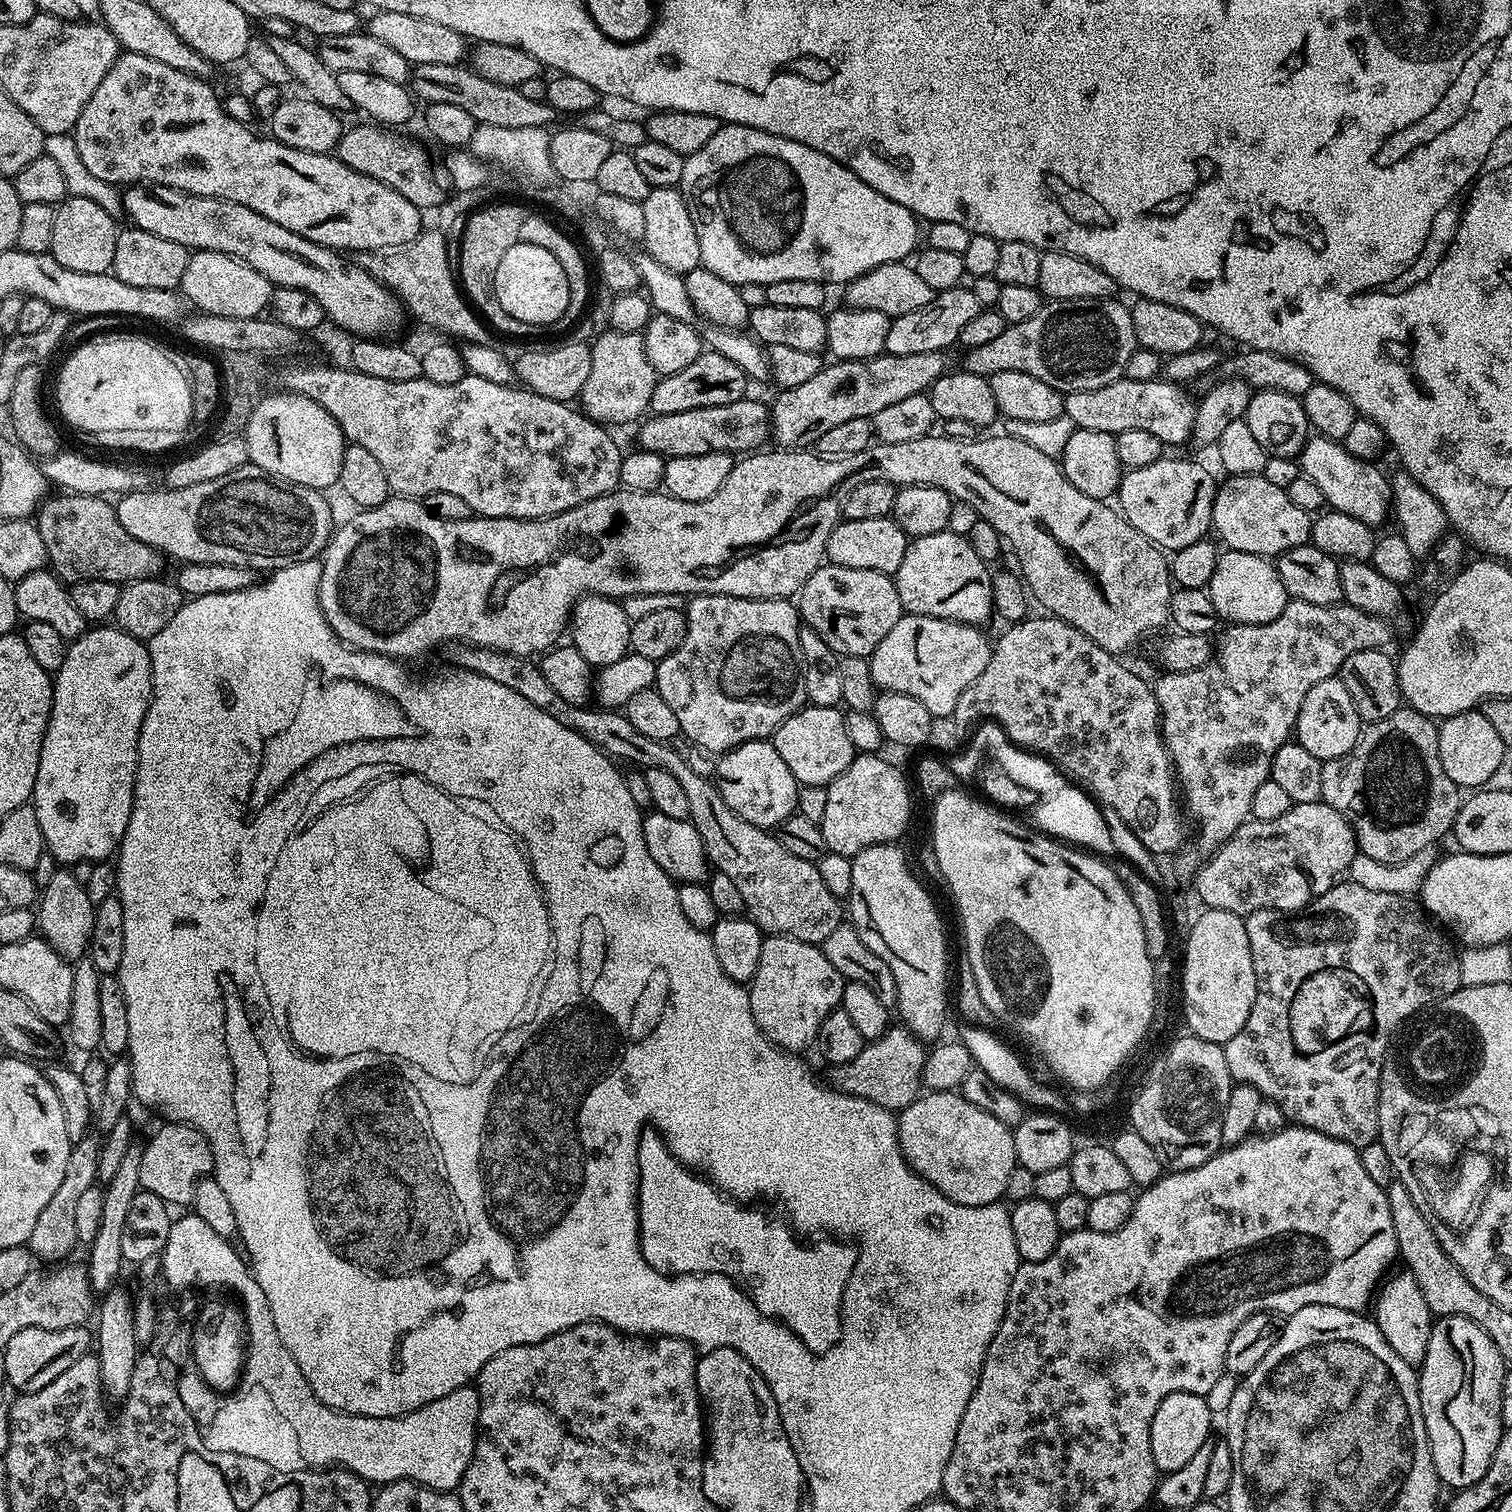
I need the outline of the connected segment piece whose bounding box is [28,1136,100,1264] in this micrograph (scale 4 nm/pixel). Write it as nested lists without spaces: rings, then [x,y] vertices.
[[[87,1136],[73,1143],[69,1161],[66,1162],[65,1177],[58,1186],[57,1193],[47,1202],[45,1209],[38,1214],[38,1219],[34,1222],[34,1229],[31,1231],[31,1238],[28,1247],[31,1249],[33,1257],[46,1260],[45,1263],[54,1264],[64,1259],[79,1243],[77,1231],[75,1229],[75,1213],[79,1199],[84,1191],[95,1187],[97,1183],[97,1164],[100,1157],[100,1144],[94,1137]]]

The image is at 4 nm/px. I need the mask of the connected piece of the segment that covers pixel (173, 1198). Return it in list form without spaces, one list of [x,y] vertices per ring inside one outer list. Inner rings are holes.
[[[164,1122],[164,1125],[142,1148],[142,1166],[138,1170],[141,1189],[158,1194],[170,1206],[191,1205],[194,1186],[203,1176],[213,1175],[210,1142],[194,1126],[179,1122]]]

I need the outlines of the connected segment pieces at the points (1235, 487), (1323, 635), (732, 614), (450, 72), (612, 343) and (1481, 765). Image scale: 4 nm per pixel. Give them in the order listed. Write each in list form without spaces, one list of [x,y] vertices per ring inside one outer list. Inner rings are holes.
[[[1263,474],[1258,476],[1228,476],[1225,481],[1225,484],[1223,481],[1217,487],[1214,510],[1212,511],[1212,528],[1220,535],[1225,549],[1275,558],[1286,550],[1294,550],[1294,546],[1302,546],[1311,541],[1313,517],[1306,510],[1294,506],[1294,502],[1290,502],[1287,488],[1279,488],[1274,486],[1274,482],[1266,482]]]
[[[1289,599],[1288,605],[1282,610],[1282,614],[1278,614],[1278,618],[1274,618],[1269,624],[1232,624],[1225,627],[1228,629],[1224,633],[1221,631],[1215,637],[1212,659],[1208,663],[1198,666],[1198,670],[1186,670],[1185,672],[1168,670],[1163,673],[1165,676],[1160,681],[1155,681],[1154,691],[1160,707],[1160,734],[1163,736],[1164,744],[1168,747],[1172,757],[1175,779],[1178,781],[1182,792],[1182,787],[1184,787],[1184,792],[1188,795],[1186,812],[1190,820],[1190,815],[1192,815],[1193,822],[1197,824],[1196,832],[1200,835],[1202,847],[1208,848],[1207,850],[1219,848],[1236,833],[1238,826],[1242,826],[1245,820],[1249,819],[1250,801],[1254,799],[1254,793],[1257,792],[1258,786],[1262,786],[1262,782],[1270,779],[1272,759],[1276,751],[1284,744],[1289,743],[1296,726],[1298,710],[1302,710],[1302,698],[1306,698],[1306,694],[1310,694],[1310,686],[1318,686],[1318,682],[1337,675],[1342,662],[1346,662],[1346,658],[1350,658],[1350,654],[1358,654],[1358,650],[1387,649],[1389,647],[1387,644],[1392,640],[1392,628],[1388,623],[1389,621],[1385,617],[1374,616],[1370,612],[1363,612],[1343,602],[1323,608],[1322,606],[1314,606],[1310,602]]]
[[[693,596],[687,604],[688,634],[674,654],[657,663],[654,685],[678,717],[683,739],[723,754],[751,740],[771,737],[783,720],[806,704],[800,669],[802,621],[797,605],[788,598],[751,600],[737,596]]]
[[[422,63],[413,67],[410,77],[410,90],[419,101],[434,103],[447,102],[468,111],[479,124],[511,127],[539,128],[551,127],[558,118],[558,113],[547,101],[531,101],[524,97],[519,88],[501,86],[482,78],[475,69],[462,64]]]
[[[607,331],[596,341],[591,341],[590,375],[586,386],[580,391],[579,407],[585,416],[605,426],[628,424],[636,419],[639,421],[649,411],[658,373],[650,362],[641,333]]]
[[[1479,710],[1443,717],[1438,724],[1438,758],[1442,758],[1442,770],[1461,790],[1480,790],[1500,768],[1506,746],[1490,722]]]

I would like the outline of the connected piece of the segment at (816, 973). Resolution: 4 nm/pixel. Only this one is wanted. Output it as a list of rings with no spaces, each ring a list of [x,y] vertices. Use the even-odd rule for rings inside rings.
[[[765,935],[762,942],[762,954],[758,957],[758,970],[750,982],[748,997],[754,1014],[754,1022],[760,1027],[760,1033],[775,1044],[777,1048],[789,1053],[803,1053],[803,1048],[815,1041],[818,1026],[822,1026],[826,1014],[841,1007],[840,999],[844,993],[845,979],[834,966],[830,966],[830,958],[826,958],[823,947],[802,942],[789,936]]]

